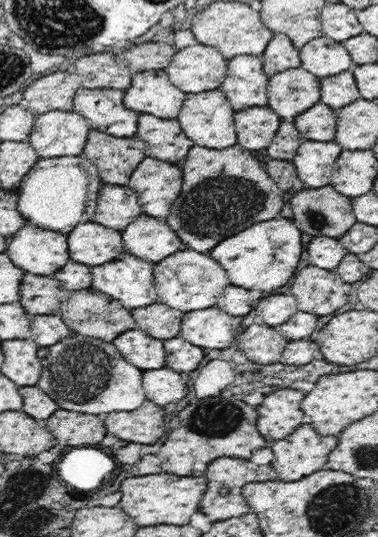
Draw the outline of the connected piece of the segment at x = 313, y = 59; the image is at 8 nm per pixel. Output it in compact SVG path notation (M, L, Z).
M329 37L314 38L298 52L302 67L321 79L345 72L353 66L345 46Z

